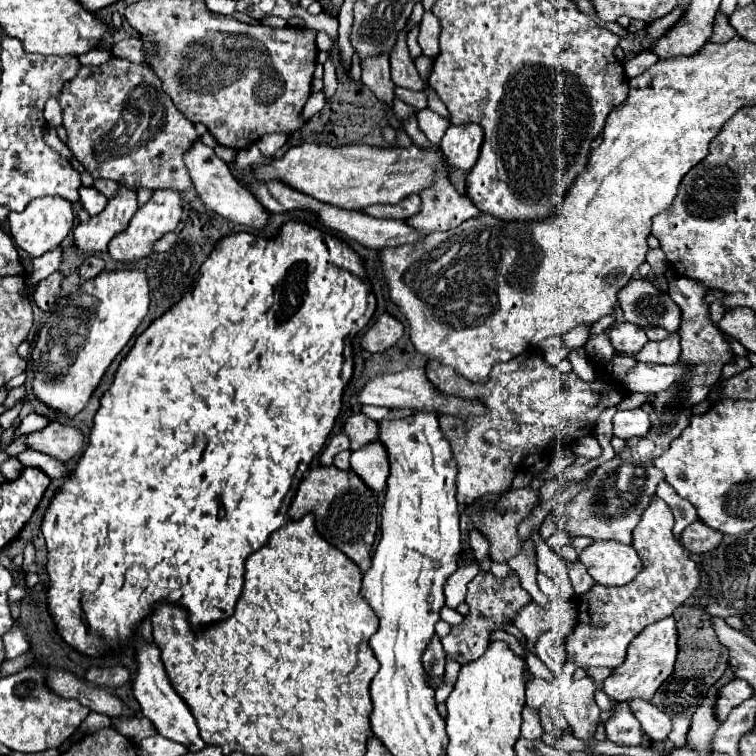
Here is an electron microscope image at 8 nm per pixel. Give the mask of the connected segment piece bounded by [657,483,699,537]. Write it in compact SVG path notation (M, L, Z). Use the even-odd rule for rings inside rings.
M659 483L659 485L657 485L657 497L663 499L663 501L669 505L669 509L671 509L671 513L673 513L673 517L675 517L673 533L675 533L677 537L679 537L679 531L683 531L683 527L687 527L687 525L691 525L693 521L699 519L699 517L695 517L695 507L693 507L691 503L683 501L683 497L679 497L679 495L675 493L675 489L671 489L671 485Z

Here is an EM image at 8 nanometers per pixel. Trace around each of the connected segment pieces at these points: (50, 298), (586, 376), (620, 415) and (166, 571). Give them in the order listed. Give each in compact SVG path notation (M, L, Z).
M55 271L51 277L43 279L43 281L37 285L37 289L35 289L35 293L33 293L33 303L35 303L41 311L49 311L49 309L53 307L53 303L55 303L55 293L59 291L61 281L63 281L63 275Z
M571 351L568 360L573 366L573 372L586 382L595 381L593 366L587 357L581 357L576 351Z
M643 409L617 411L613 417L613 435L621 439L643 437L643 433L647 433L649 427L651 427L649 415Z
M297 221L285 223L275 239L263 237L263 245L253 245L255 241L251 233L235 233L221 239L211 257L203 263L203 269L199 269L201 277L197 277L197 285L191 287L191 293L137 337L133 349L121 361L113 385L101 397L89 445L45 511L41 531L47 545L47 611L61 639L83 655L103 657L103 651L113 653L131 645L139 623L153 613L157 603L165 601L187 611L187 621L193 631L229 619L243 589L245 559L259 551L269 541L271 533L285 523L287 509L305 469L309 469L313 457L323 449L335 425L343 389L353 375L351 343L355 335L365 329L375 311L375 297L363 261L341 239Z

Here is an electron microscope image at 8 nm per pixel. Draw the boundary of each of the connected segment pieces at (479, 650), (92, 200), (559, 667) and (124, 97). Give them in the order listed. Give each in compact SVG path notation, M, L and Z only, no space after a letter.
M479 573L467 585L465 603L469 605L469 613L463 617L463 623L453 625L451 633L441 639L441 645L447 653L447 661L453 659L459 665L479 659L489 647L489 635L495 629L503 629L503 625L507 623L515 623L519 609L531 603L531 595L521 587L519 577L515 573L505 579L495 579L493 573Z
M81 187L79 189L79 195L81 195L81 203L83 203L83 209L89 213L89 215L97 215L105 209L107 205L107 197L103 193L99 193L95 187Z
M545 631L537 641L537 657L549 667L553 675L561 675L567 661L565 639L561 639L555 631Z
M111 57L99 67L81 67L79 73L63 87L59 103L63 107L63 127L69 137L67 147L85 171L93 175L93 179L111 179L133 191L145 187L151 191L175 189L185 193L193 187L183 155L191 149L199 135L193 123L175 109L171 97L167 97L161 89L161 81L151 67L135 65L119 57Z

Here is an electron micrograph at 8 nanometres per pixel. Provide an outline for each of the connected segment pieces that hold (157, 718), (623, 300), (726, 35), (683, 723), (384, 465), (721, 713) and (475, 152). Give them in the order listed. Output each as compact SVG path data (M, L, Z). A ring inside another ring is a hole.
M135 639L135 647L137 647L139 673L133 679L133 695L141 705L141 713L153 723L153 727L157 729L159 735L185 745L191 753L205 749L205 741L199 737L199 731L197 731L197 725L195 725L191 711L187 709L185 701L175 693L175 689L167 681L165 667L163 667L161 657L159 657L159 647L153 643L141 643L139 639Z
M633 279L623 293L619 293L619 305L629 323L639 327L663 327L669 333L679 329L679 309L669 295L661 293L649 281Z
M717 11L715 23L713 23L713 35L711 35L711 41L713 41L713 43L725 43L725 41L729 41L733 35L737 35L737 31L731 27L729 17L727 17L725 13Z
M675 717L673 719L673 731L671 731L671 741L675 747L685 747L687 743L687 733L689 733L689 727L691 727L691 721L689 719L681 719L681 717Z
M379 441L373 445L367 445L359 451L351 453L351 469L363 477L361 481L379 495L385 489L385 481L389 477L389 461L385 455L385 449Z
M731 679L729 683L725 683L725 685L717 691L715 717L717 717L719 721L725 721L727 715L731 713L731 709L735 709L735 707L741 705L743 701L751 699L753 693L755 693L755 689L751 689L751 685L747 685L745 681Z
M467 123L467 125L461 125L461 127L451 125L445 131L439 147L441 147L443 157L445 157L445 161L451 169L469 171L479 157L481 143L483 143L481 127Z

